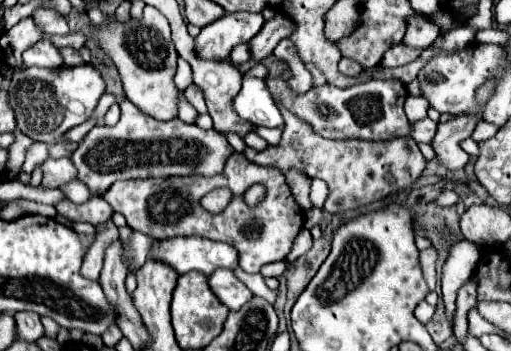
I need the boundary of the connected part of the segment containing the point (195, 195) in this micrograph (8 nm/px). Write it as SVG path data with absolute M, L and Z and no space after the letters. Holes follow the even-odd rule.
M235 152L227 158L223 174L215 174L215 176L201 176L201 174L193 174L193 176L175 176L175 180L165 180L165 190L157 190L157 182L153 180L125 180L125 182L115 182L105 194L103 198L111 204L111 208L115 212L121 212L127 220L127 224L133 230L139 230L155 240L169 240L169 238L177 238L177 236L203 236L209 240L221 240L231 244L237 252L239 252L239 266L245 272L259 272L261 266L271 264L271 262L279 262L285 260L287 254L293 248L293 242L299 234L299 230L303 228L303 210L299 208L299 204L295 202L285 174L281 170L277 170L277 166L259 166L249 162L243 154ZM253 184L263 184L265 186L265 198L253 206L249 210L249 206L243 200L243 194L249 186ZM217 188L229 188L233 198L229 200L227 208L219 214L211 214L201 206L201 198Z

